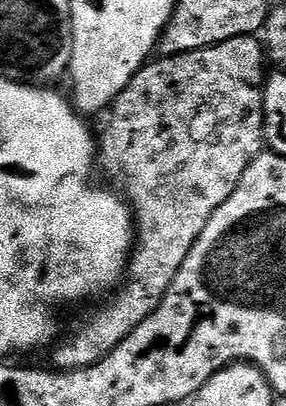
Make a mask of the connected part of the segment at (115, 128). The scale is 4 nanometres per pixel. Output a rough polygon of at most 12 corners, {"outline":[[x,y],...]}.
{"outline":[[259,37],[157,57],[98,166],[131,206],[119,289],[51,351],[98,364],[162,304],[265,149]]}

